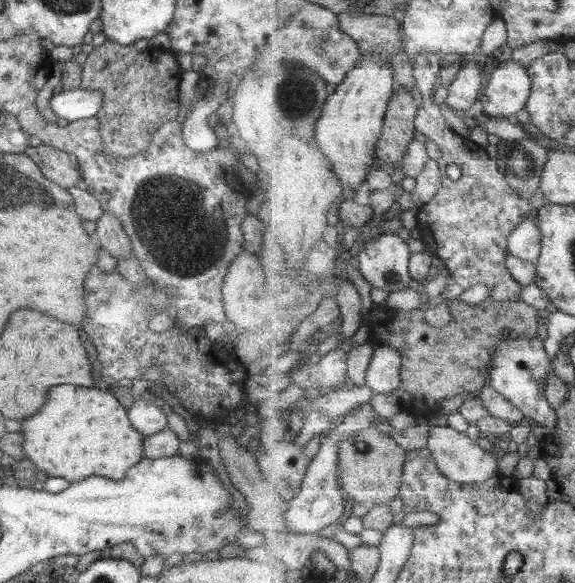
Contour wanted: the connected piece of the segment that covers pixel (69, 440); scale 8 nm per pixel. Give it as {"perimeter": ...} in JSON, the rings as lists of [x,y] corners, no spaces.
{"perimeter":[[[70,384],[52,386],[46,394],[44,406],[34,416],[28,416],[21,423],[21,449],[25,458],[46,476],[60,476],[69,484],[90,476],[122,480],[126,470],[144,458],[141,433],[136,432],[132,425],[128,424],[126,410],[114,400],[112,394],[100,392],[96,388],[80,388]]]}

